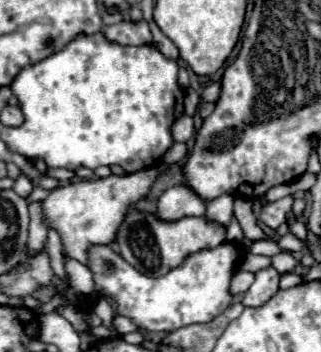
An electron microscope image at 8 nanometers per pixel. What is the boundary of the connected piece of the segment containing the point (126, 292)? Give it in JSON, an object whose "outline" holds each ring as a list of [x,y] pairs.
{"outline":[[[221,243],[217,249],[205,249],[187,257],[181,267],[155,279],[133,269],[111,247],[93,247],[89,269],[95,279],[97,295],[111,295],[117,301],[117,313],[131,317],[139,329],[175,331],[187,325],[207,323],[231,305],[233,297],[229,295],[229,281],[239,259],[241,249],[235,243]]]}

